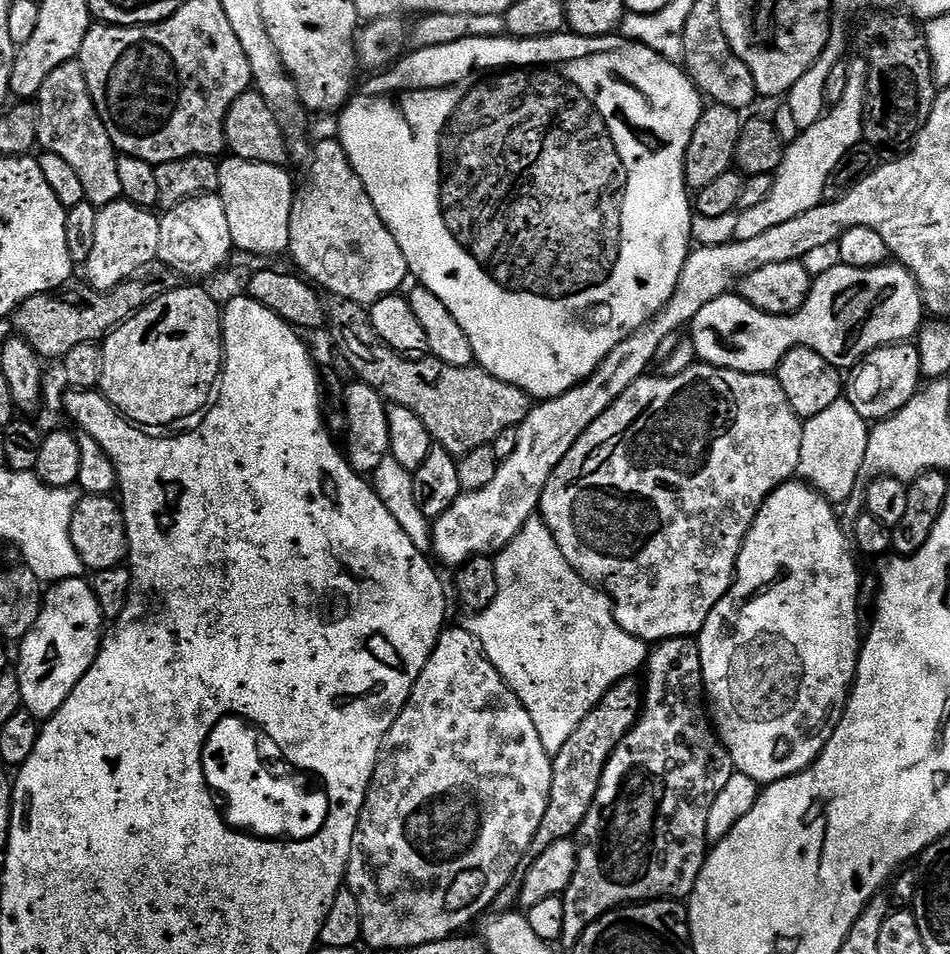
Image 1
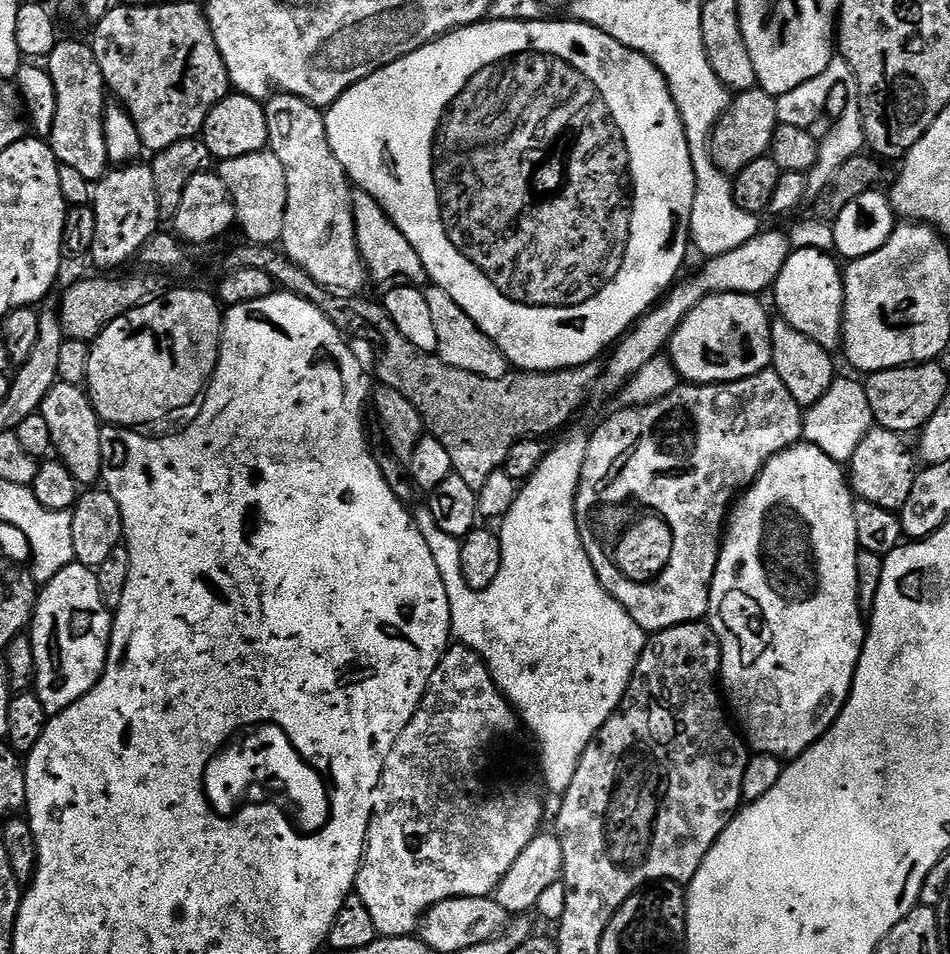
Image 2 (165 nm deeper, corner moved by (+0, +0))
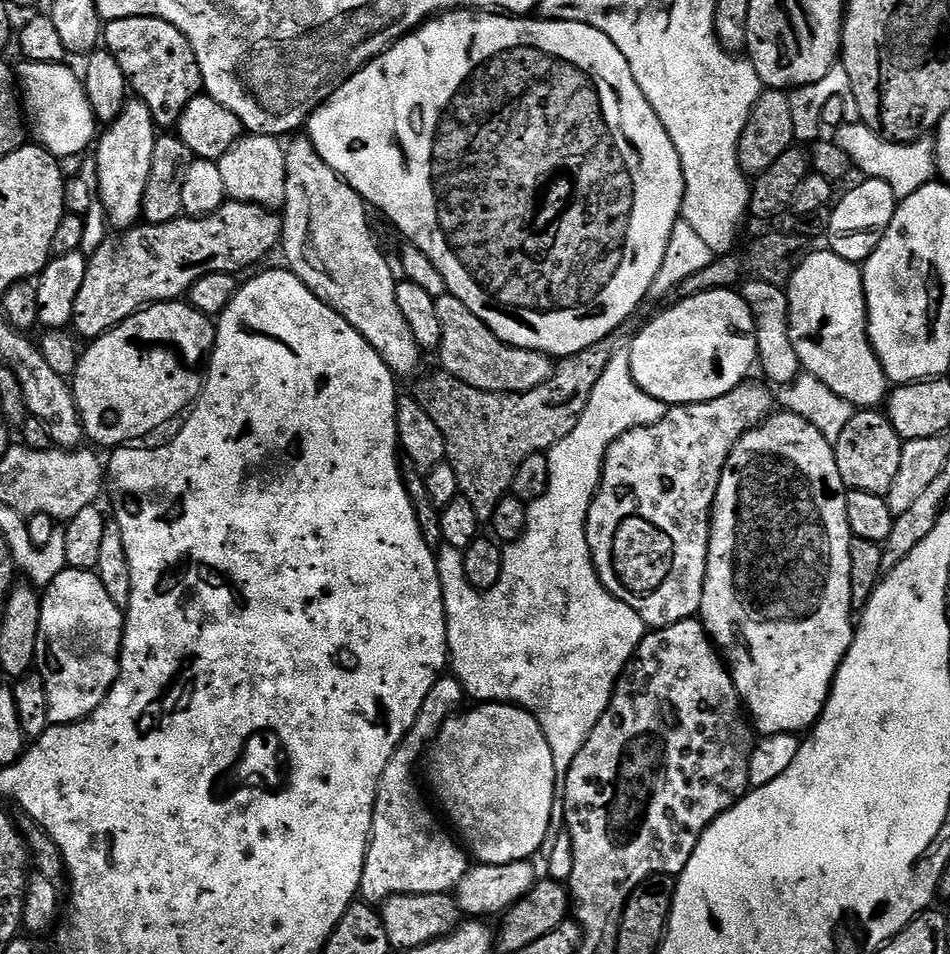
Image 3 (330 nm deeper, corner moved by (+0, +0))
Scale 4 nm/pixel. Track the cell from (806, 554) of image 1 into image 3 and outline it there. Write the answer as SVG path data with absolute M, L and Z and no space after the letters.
M777 411L768 417L763 424L751 428L734 446L726 466L722 470L722 478L718 482L718 494L712 507L712 533L708 539L708 569L702 594L702 606L698 616L709 637L717 649L722 650L723 659L732 673L732 681L740 695L743 707L761 737L774 734L804 734L814 725L817 718L824 713L828 695L832 692L832 683L836 671L850 650L854 635L854 611L851 604L851 562L850 546L853 534L850 522L846 518L846 498L849 489L842 482L842 474L838 474L836 449L808 421L798 414L788 411Z

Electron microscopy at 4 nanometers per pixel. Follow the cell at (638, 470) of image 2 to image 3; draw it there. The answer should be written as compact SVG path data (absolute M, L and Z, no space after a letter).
M764 382L752 383L742 383L717 400L669 407L657 424L630 430L608 447L604 473L588 511L586 538L596 572L606 590L635 610L649 629L693 619L702 606L712 507L722 470L739 440L774 412L773 389Z

